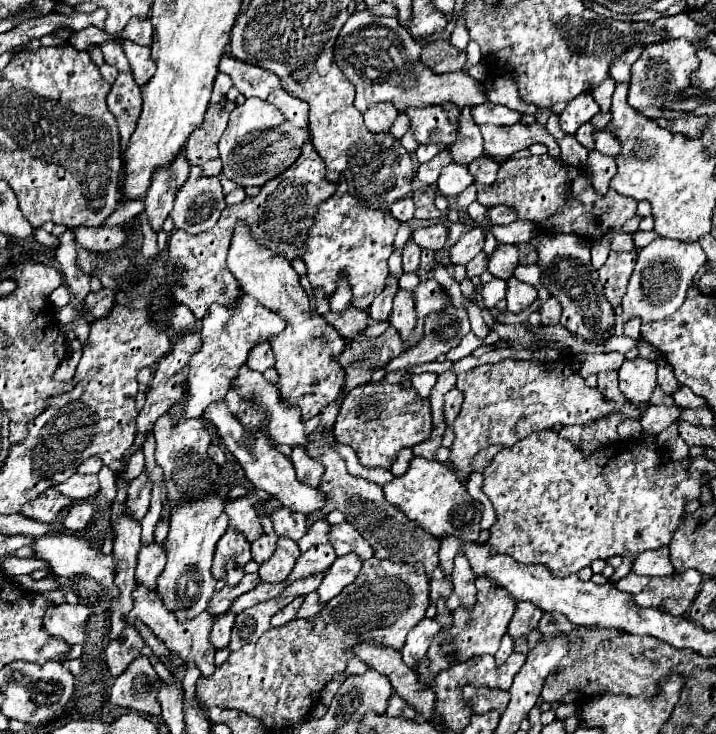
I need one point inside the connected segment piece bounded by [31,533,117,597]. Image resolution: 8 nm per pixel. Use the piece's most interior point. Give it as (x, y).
(67, 556)

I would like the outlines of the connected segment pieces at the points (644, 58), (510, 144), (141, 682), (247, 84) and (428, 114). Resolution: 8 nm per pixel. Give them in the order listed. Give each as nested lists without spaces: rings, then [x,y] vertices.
[[[685,38],[668,39],[645,47],[639,61],[631,69],[629,105],[635,109],[661,107],[667,101],[681,101],[681,91],[689,87],[689,75],[699,67],[697,47]]]
[[[515,123],[511,127],[481,125],[481,133],[485,139],[485,153],[493,157],[509,157],[535,143],[543,143],[547,147],[557,145],[553,135],[549,135],[545,125],[541,123],[533,123],[533,125]]]
[[[137,657],[113,683],[111,703],[119,707],[129,707],[139,713],[159,715],[161,707],[157,701],[157,681],[151,661],[147,657]]]
[[[229,53],[221,59],[221,63],[223,67],[219,67],[219,71],[229,75],[233,85],[245,97],[265,99],[275,87],[279,87],[279,77],[275,73],[265,71],[257,65],[249,65],[245,61],[237,61]]]
[[[441,107],[407,109],[405,115],[411,119],[411,129],[419,143],[443,143],[451,147],[459,137],[459,127],[449,121]]]

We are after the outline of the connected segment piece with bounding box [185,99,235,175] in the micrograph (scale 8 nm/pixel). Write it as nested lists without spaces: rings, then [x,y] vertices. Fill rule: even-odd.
[[[219,101],[217,105],[209,105],[205,113],[205,121],[189,135],[185,143],[185,153],[191,165],[199,165],[205,175],[219,175],[221,173],[221,157],[217,143],[223,135],[223,127],[227,125],[229,113],[235,109],[233,101]]]

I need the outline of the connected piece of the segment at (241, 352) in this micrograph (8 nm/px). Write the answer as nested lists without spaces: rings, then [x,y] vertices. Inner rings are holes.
[[[241,293],[239,297],[241,301],[237,307],[213,305],[213,309],[209,309],[209,317],[201,321],[203,347],[199,353],[193,355],[189,365],[189,375],[187,375],[189,395],[183,395],[183,399],[179,401],[179,405],[185,409],[185,417],[201,417],[201,413],[211,403],[221,401],[229,391],[233,377],[237,377],[237,369],[245,365],[253,345],[259,345],[261,341],[267,341],[269,337],[285,329],[283,317],[277,317],[277,313],[265,309],[259,301],[253,301],[253,297],[245,293]]]

